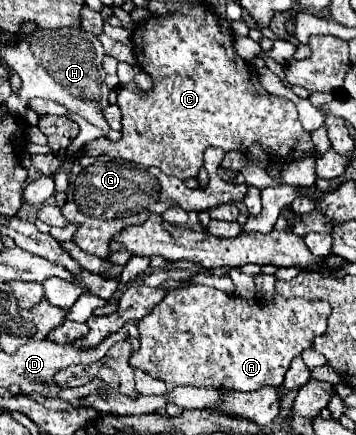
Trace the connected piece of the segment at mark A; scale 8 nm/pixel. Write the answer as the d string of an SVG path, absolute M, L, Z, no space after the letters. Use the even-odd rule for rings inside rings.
M187 286L169 290L151 314L137 322L141 348L133 352L129 366L165 382L167 390L177 386L233 388L255 392L263 386L281 386L293 358L313 348L313 338L325 334L331 314L329 302L283 298L241 300L209 286Z

